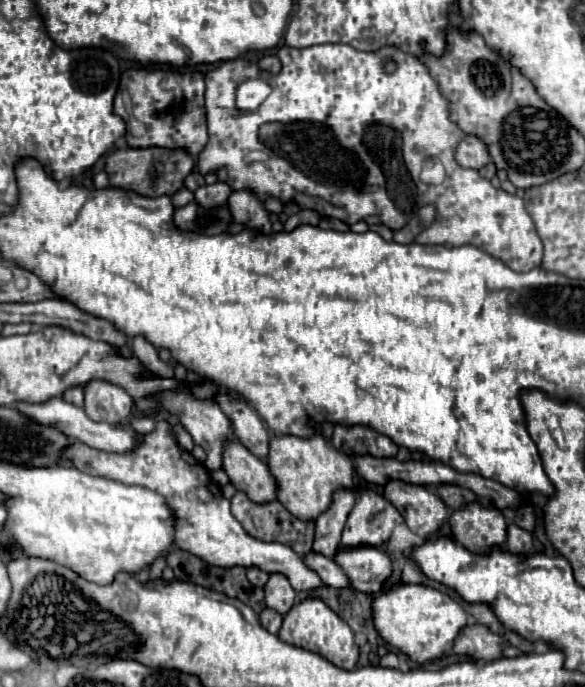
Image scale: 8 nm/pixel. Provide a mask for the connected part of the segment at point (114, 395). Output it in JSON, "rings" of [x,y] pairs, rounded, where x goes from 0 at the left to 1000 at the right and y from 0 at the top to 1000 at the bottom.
{"rings":[[[161,553],[144,565],[147,603],[157,611],[178,614],[212,614],[226,600],[226,579],[202,562],[188,556]]]}

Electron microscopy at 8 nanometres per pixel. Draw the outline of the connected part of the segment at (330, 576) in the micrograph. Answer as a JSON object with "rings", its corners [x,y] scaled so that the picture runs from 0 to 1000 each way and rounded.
{"rings":[[[530,803],[523,809],[523,821],[544,833],[544,838],[550,841],[550,847],[557,847],[557,853],[568,853],[568,856],[595,856],[598,853],[598,844],[591,841],[591,836],[585,836],[585,827],[571,818],[571,812],[557,812],[550,806]]]}

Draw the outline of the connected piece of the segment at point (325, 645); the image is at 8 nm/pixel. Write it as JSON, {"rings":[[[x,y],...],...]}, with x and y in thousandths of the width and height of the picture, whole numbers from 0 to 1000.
{"rings":[[[526,870],[513,879],[506,879],[489,897],[485,897],[485,908],[475,920],[475,929],[482,929],[482,934],[530,946],[537,952],[547,952],[550,958],[557,958],[561,964],[568,964],[578,972],[588,975],[605,975],[609,964],[612,964],[612,940],[605,937],[605,923],[598,917],[598,911],[578,900],[550,873],[544,870]]]}

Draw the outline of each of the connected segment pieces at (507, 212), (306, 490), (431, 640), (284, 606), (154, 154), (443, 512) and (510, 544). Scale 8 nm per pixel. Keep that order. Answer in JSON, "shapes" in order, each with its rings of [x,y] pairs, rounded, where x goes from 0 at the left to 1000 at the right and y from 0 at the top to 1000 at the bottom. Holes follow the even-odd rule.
{"shapes":[[[[547,64],[547,67],[526,67],[526,70],[496,70],[496,67],[482,67],[475,73],[479,79],[479,90],[482,90],[482,102],[479,108],[465,111],[462,105],[448,105],[441,102],[438,93],[427,93],[421,96],[417,87],[390,87],[390,90],[379,90],[379,96],[359,102],[352,111],[349,111],[349,119],[352,119],[352,173],[356,195],[359,195],[359,204],[352,210],[352,215],[342,221],[338,233],[335,233],[335,242],[342,247],[345,256],[359,253],[359,250],[369,250],[373,262],[376,265],[386,265],[397,277],[427,277],[431,282],[441,282],[441,288],[448,288],[448,294],[462,285],[468,288],[479,288],[485,294],[499,291],[499,282],[503,279],[516,279],[516,282],[526,282],[526,285],[540,285],[540,288],[550,288],[557,294],[564,294],[568,300],[581,300],[588,303],[595,311],[591,311],[591,323],[595,326],[609,326],[609,323],[626,323],[626,326],[656,326],[663,329],[667,335],[684,335],[691,332],[701,317],[708,314],[708,309],[715,303],[725,303],[732,297],[738,297],[745,303],[745,317],[742,317],[742,329],[728,332],[721,341],[711,344],[711,355],[756,355],[756,358],[793,358],[793,355],[803,355],[803,358],[817,358],[821,364],[855,376],[858,381],[865,381],[875,393],[882,396],[899,396],[899,393],[909,393],[909,390],[920,390],[923,381],[926,381],[926,349],[923,344],[916,341],[916,332],[903,314],[903,309],[896,306],[896,294],[892,288],[885,285],[875,285],[862,277],[848,277],[834,262],[827,262],[817,247],[807,247],[807,245],[790,245],[776,224],[779,224],[779,215],[783,215],[783,207],[790,207],[790,201],[797,201],[797,195],[783,186],[779,178],[769,175],[769,146],[749,131],[749,119],[742,119],[742,114],[735,111],[735,105],[728,102],[728,93],[721,93],[711,82],[701,82],[701,79],[691,79],[687,73],[680,73],[677,67],[656,67],[643,76],[615,76],[615,73],[605,73],[602,67],[595,64]],[[667,84],[680,93],[677,105],[674,108],[660,108],[653,102],[653,93],[656,87]],[[427,114],[444,114],[444,116],[455,116],[462,119],[465,125],[465,137],[444,151],[444,157],[434,163],[434,166],[407,166],[407,157],[403,157],[403,128],[407,122],[427,116]],[[386,218],[393,221],[393,233],[386,236]],[[438,218],[451,218],[451,227],[458,227],[455,233],[434,233],[434,236],[417,236],[421,227],[427,221],[438,221]],[[749,227],[749,233],[759,239],[762,245],[762,262],[749,271],[735,271],[735,268],[725,268],[715,256],[718,256],[718,245],[721,245],[721,236],[728,230],[742,230]]],[[[537,632],[530,638],[465,638],[458,658],[458,681],[479,710],[475,728],[496,742],[496,748],[516,757],[540,757],[544,748],[550,748],[550,742],[564,737],[571,713],[609,713],[602,667],[595,661],[578,658],[568,646],[550,638],[550,632]]],[[[674,853],[653,868],[646,868],[636,879],[639,888],[639,911],[646,923],[680,943],[684,949],[697,952],[701,961],[715,967],[728,967],[745,958],[759,958],[762,949],[776,943],[776,934],[783,923],[793,917],[793,911],[803,908],[803,897],[793,891],[793,885],[773,873],[766,865],[756,865],[745,856],[735,853]]],[[[462,836],[462,844],[455,847],[451,862],[455,862],[455,882],[472,888],[482,897],[503,882],[506,862],[485,836]]],[[[212,215],[198,218],[181,233],[181,253],[188,259],[188,271],[209,277],[229,277],[243,285],[294,285],[315,268],[315,259],[325,253],[332,242],[332,230],[315,218],[287,218],[287,215]]],[[[670,699],[656,707],[656,725],[691,748],[694,766],[721,783],[745,777],[769,751],[762,734],[728,707]]],[[[872,763],[868,766],[868,786],[865,786],[865,801],[872,806],[885,806],[885,809],[899,809],[909,801],[909,777]]]]}

